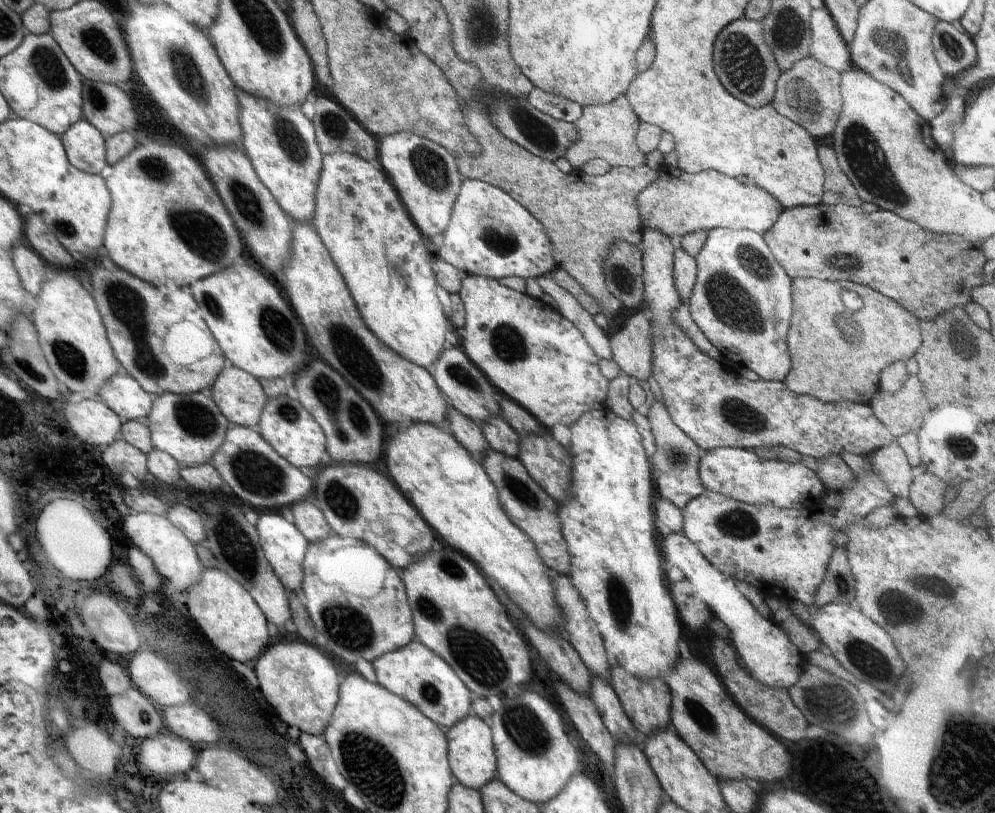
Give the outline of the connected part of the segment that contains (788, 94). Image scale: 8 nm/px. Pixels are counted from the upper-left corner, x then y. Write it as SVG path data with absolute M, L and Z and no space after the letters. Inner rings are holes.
M809 55L798 60L789 70L781 72L771 106L781 116L792 120L812 137L819 139L833 134L842 104L841 74Z

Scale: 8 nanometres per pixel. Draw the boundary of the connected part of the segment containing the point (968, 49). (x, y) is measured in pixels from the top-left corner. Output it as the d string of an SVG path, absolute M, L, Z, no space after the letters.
M938 21L931 37L936 61L946 77L956 77L977 60L973 40L945 21Z

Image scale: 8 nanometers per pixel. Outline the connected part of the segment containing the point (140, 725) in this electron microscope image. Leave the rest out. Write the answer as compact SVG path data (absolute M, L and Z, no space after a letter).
M130 688L124 696L110 698L112 716L116 722L134 738L150 738L156 736L162 728L162 718L154 704L140 694L138 690Z

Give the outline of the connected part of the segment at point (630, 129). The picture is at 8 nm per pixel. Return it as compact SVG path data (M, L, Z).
M624 95L604 105L584 108L583 116L574 124L579 133L579 140L563 157L573 169L581 170L586 162L596 158L606 160L611 167L640 167L645 164L645 155L637 148L635 142L641 122Z

